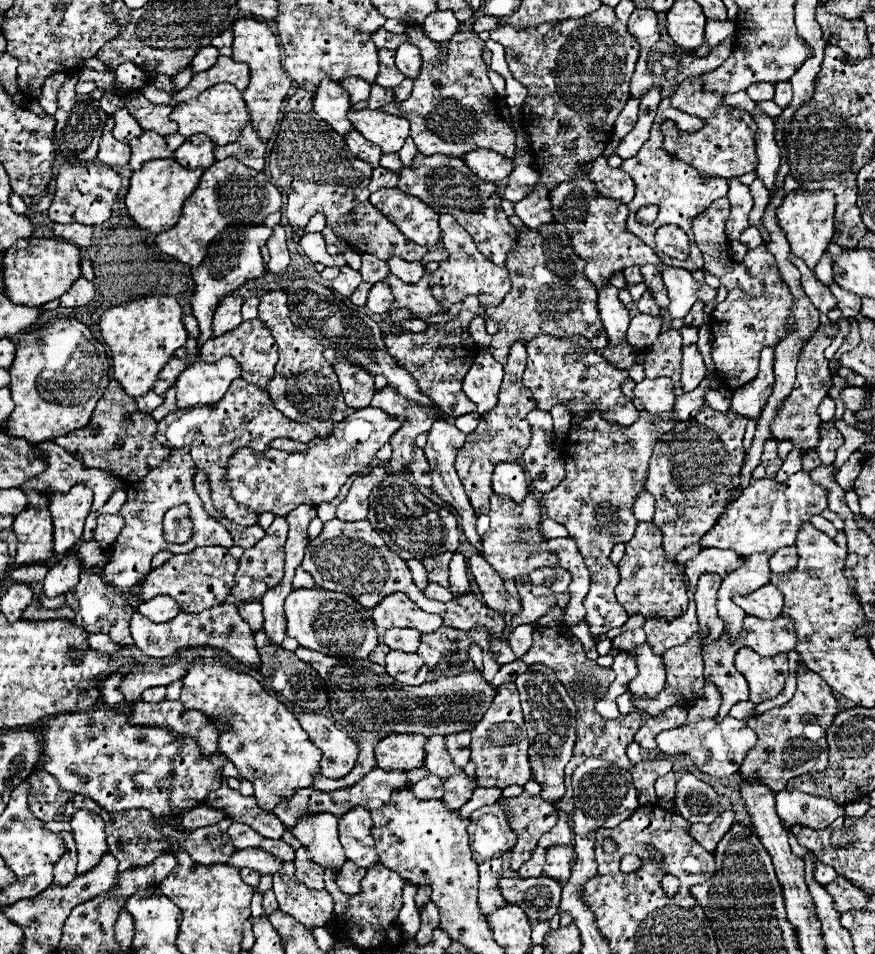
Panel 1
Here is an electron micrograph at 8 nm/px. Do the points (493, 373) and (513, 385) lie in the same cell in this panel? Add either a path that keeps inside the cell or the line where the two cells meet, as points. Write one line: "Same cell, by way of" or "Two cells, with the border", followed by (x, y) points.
Two cells, with the border (480, 415), (483, 415), (485, 412), (488, 412), (489, 410), (492, 410), (497, 405), (500, 387), (504, 378), (504, 365)

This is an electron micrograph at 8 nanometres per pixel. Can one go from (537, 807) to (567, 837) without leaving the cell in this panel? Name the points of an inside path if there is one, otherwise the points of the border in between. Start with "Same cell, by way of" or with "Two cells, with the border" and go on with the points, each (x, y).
Two cells, with the border (538, 845), (541, 836), (543, 836), (545, 832), (551, 830), (551, 828), (555, 826), (555, 824), (557, 823), (558, 817), (562, 815)

